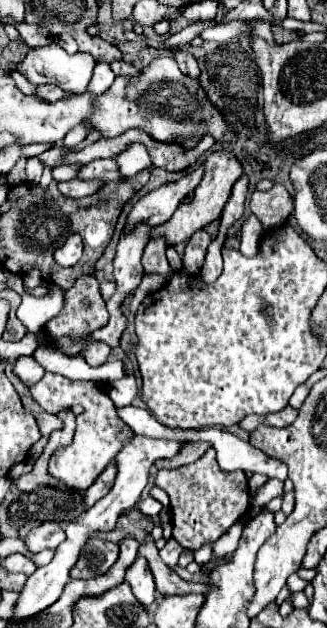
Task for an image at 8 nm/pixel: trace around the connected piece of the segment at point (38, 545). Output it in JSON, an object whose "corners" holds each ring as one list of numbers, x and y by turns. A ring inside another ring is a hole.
{"corners":[[43,522,41,526,33,528,27,534,25,544,31,552,41,552,45,548,55,550,63,540,65,540,65,532,57,522]]}

